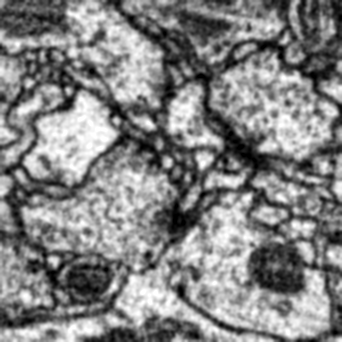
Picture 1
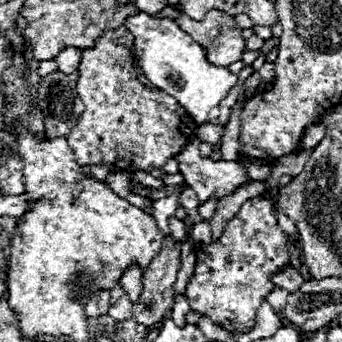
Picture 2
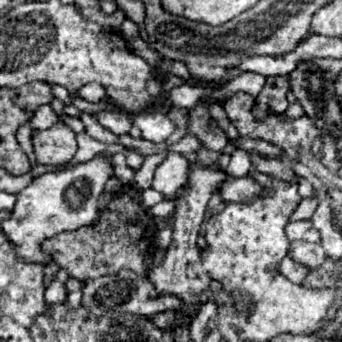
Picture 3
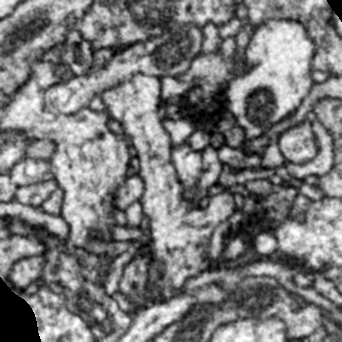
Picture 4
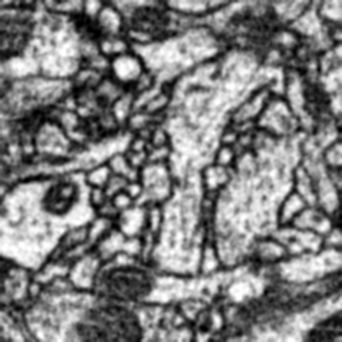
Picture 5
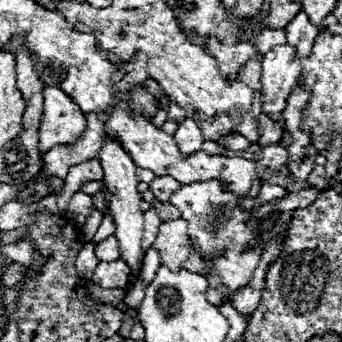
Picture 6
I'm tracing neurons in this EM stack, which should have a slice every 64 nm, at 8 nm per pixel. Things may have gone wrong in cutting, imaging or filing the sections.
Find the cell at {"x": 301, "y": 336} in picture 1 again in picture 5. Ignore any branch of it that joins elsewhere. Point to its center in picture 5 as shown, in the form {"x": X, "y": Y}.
{"x": 248, "y": 209}

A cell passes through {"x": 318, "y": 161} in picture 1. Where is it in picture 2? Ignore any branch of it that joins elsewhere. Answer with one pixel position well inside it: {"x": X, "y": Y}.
{"x": 180, "y": 306}

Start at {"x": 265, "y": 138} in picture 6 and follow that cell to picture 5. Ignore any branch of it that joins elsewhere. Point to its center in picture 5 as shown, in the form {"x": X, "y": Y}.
{"x": 267, "y": 251}

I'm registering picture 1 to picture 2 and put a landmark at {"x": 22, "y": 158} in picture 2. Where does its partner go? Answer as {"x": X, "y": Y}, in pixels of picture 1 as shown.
{"x": 147, "y": 317}

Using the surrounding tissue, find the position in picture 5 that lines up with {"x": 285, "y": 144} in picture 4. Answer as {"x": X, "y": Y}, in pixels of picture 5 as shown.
{"x": 62, "y": 145}

